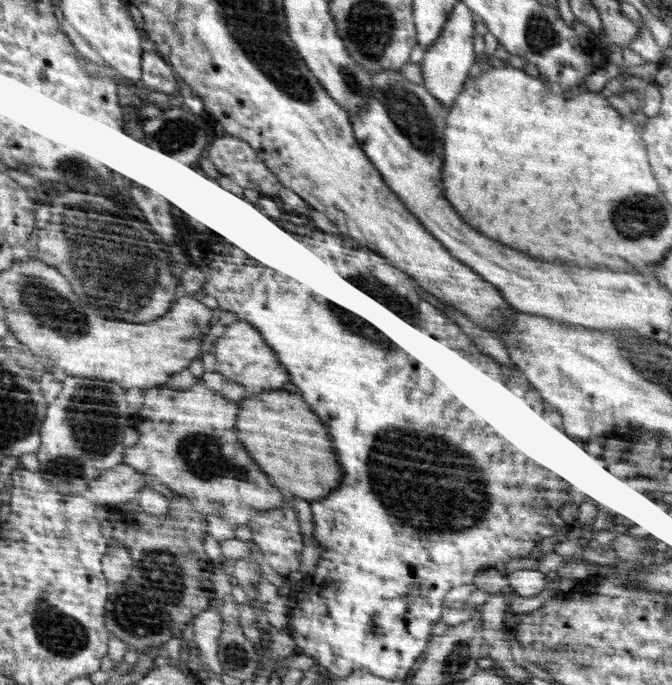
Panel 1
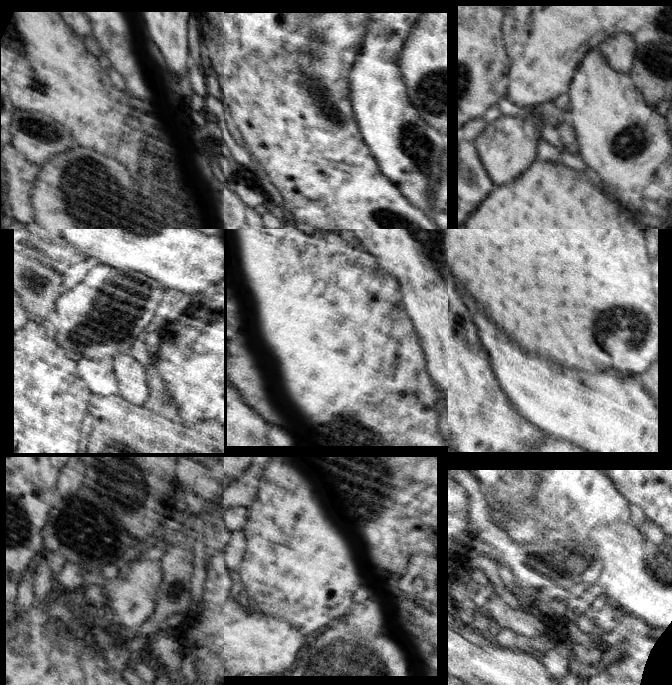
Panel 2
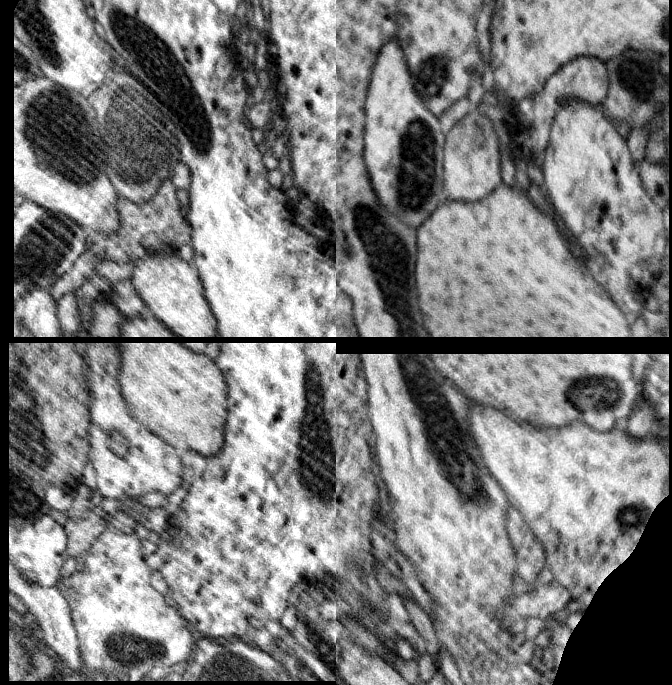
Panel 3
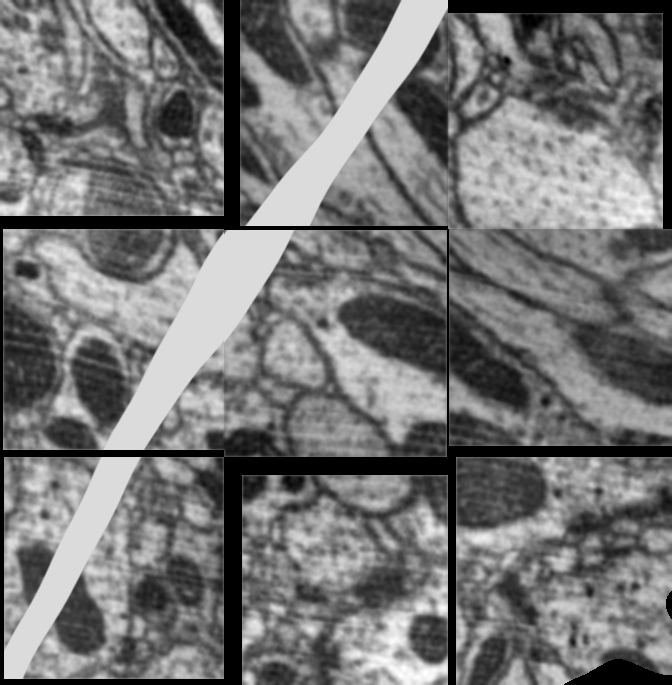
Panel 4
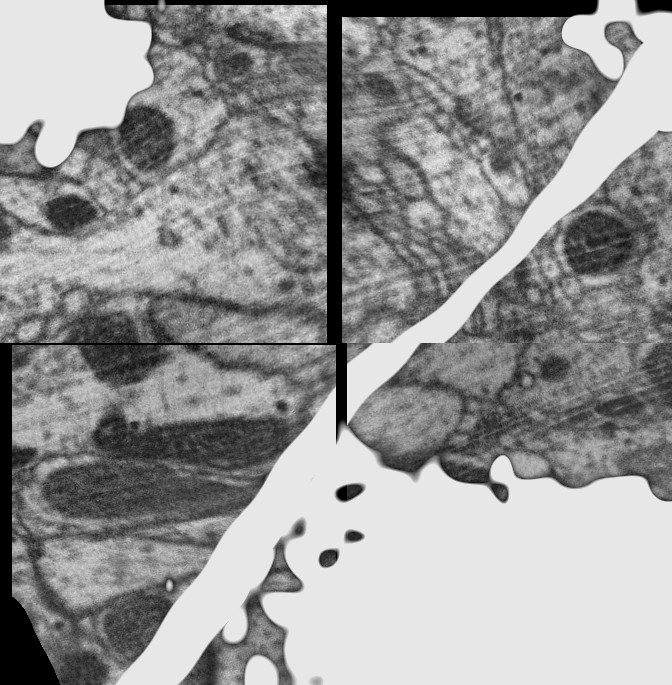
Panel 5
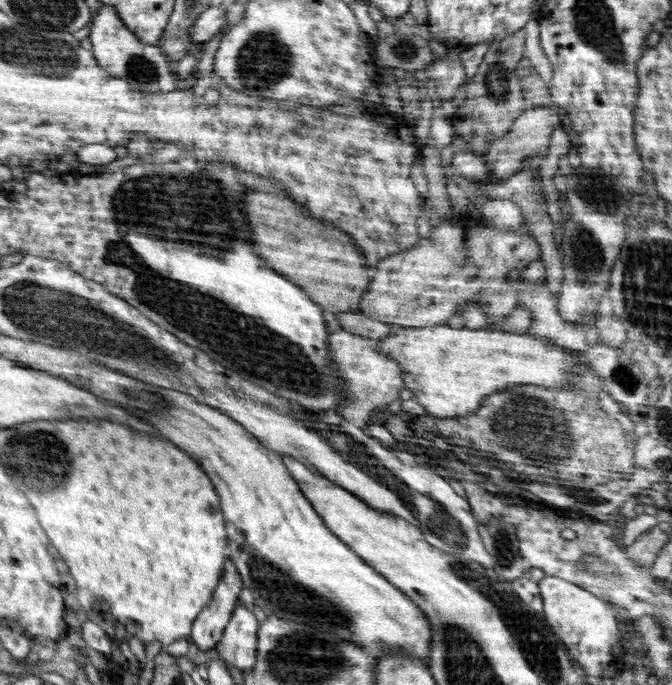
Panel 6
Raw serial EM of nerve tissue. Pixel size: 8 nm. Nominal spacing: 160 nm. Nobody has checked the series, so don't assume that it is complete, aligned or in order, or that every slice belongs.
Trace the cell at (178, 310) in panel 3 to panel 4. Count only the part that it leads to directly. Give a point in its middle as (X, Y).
(290, 353)

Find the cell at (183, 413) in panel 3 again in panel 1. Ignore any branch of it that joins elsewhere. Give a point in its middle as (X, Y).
(284, 436)

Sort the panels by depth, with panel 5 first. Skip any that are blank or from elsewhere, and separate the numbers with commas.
5, 6, 4, 1, 2, 3

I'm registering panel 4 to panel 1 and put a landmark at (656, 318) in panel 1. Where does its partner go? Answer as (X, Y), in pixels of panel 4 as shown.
(664, 330)

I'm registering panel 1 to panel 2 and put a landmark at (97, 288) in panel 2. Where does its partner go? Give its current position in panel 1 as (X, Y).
(59, 407)

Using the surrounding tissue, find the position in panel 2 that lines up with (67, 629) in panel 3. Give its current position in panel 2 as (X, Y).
(171, 667)

